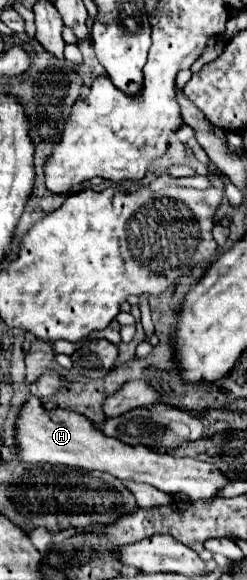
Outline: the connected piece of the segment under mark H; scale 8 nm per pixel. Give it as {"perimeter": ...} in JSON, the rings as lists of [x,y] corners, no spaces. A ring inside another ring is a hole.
{"perimeter":[[[30,396],[20,408],[16,422],[16,454],[22,462],[50,462],[64,464],[82,470],[108,472],[120,480],[146,482],[168,494],[184,494],[192,502],[210,502],[230,482],[230,478],[214,464],[200,462],[196,458],[176,458],[170,454],[152,452],[146,446],[128,446],[116,438],[102,434],[88,418],[72,410],[46,410],[40,398]]]}

